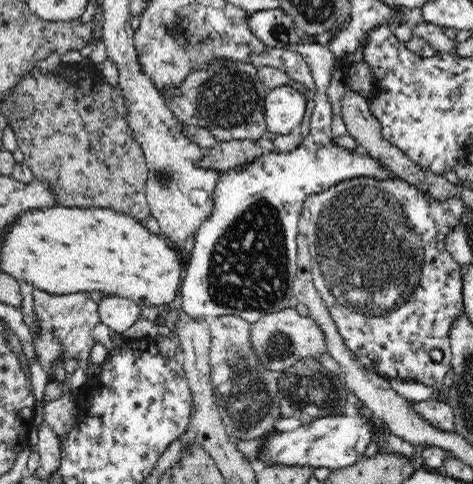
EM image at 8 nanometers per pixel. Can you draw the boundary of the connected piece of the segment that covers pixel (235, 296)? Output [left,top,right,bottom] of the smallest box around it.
[179,41,398,325]

